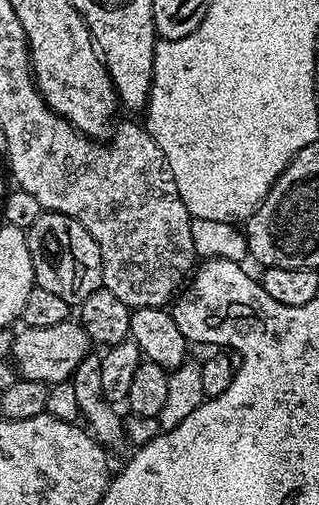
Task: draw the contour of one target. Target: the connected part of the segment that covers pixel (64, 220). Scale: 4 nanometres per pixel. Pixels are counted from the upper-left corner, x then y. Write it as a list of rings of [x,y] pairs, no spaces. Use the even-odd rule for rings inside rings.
[[[44,210],[40,214],[40,218],[36,218],[36,222],[32,222],[32,226],[26,229],[26,245],[28,246],[28,254],[32,254],[35,285],[64,298],[64,302],[68,302],[71,306],[82,304],[84,298],[88,298],[88,294],[92,294],[96,289],[102,287],[100,246],[96,246],[92,234],[88,234],[88,230],[84,230],[84,226],[80,226],[80,222],[59,212]]]

